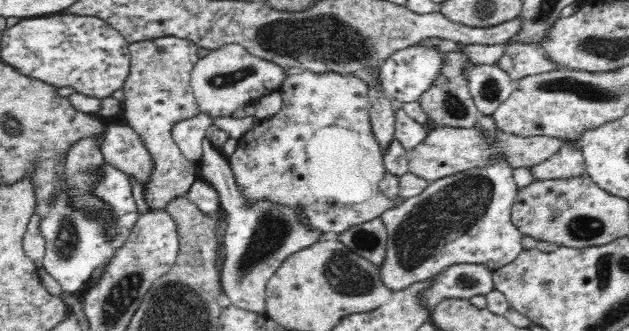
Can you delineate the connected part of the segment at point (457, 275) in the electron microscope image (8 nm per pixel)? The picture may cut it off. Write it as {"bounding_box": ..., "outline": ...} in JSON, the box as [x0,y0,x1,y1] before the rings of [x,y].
{"bounding_box":[423,264,495,308],"outline":[[[459,264],[443,269],[435,283],[423,292],[427,308],[433,308],[442,298],[472,298],[486,296],[495,289],[493,271],[484,264]]]}

